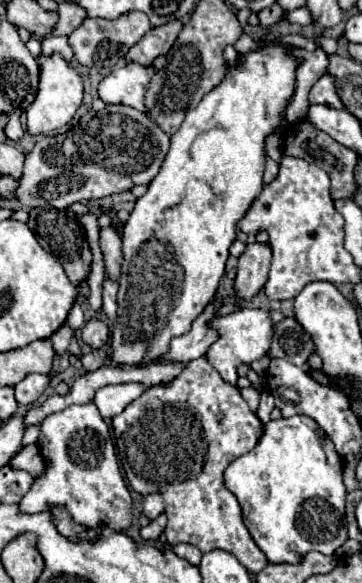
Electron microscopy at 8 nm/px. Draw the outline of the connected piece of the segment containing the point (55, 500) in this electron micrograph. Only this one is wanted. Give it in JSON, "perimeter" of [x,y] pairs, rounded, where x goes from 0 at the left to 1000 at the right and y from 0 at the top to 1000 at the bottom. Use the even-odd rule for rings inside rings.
{"perimeter":[[[254,690],[221,693],[221,696],[199,693],[199,696],[177,700],[171,707],[127,714],[116,724],[116,744],[110,744],[105,765],[110,765],[116,779],[133,786],[133,813],[122,820],[94,823],[83,844],[50,864],[55,882],[99,882],[99,878],[133,875],[133,868],[177,868],[199,882],[199,889],[221,899],[265,902],[276,892],[293,892],[298,902],[309,902],[320,909],[343,913],[359,906],[365,854],[359,854],[359,844],[354,844],[354,837],[337,823],[337,813],[331,813],[304,734]]]}

